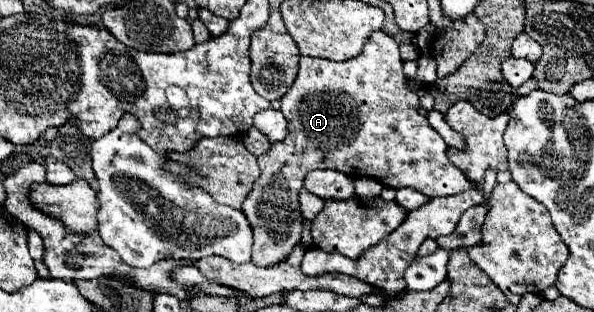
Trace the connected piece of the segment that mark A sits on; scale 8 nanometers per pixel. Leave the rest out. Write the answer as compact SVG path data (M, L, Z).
M383 31L371 33L365 49L351 61L337 63L303 55L299 59L297 79L281 99L281 113L289 123L289 135L285 137L285 141L271 145L271 149L257 159L261 175L243 201L243 213L245 217L249 217L249 225L253 229L251 261L257 267L277 265L277 261L285 261L285 257L299 243L303 231L303 215L299 211L297 195L303 187L303 177L313 169L335 169L353 179L373 177L385 187L413 187L427 197L455 195L471 189L471 181L465 177L465 173L447 159L445 141L435 133L427 117L417 113L417 109L419 97L407 87L399 47L395 39L391 39Z

